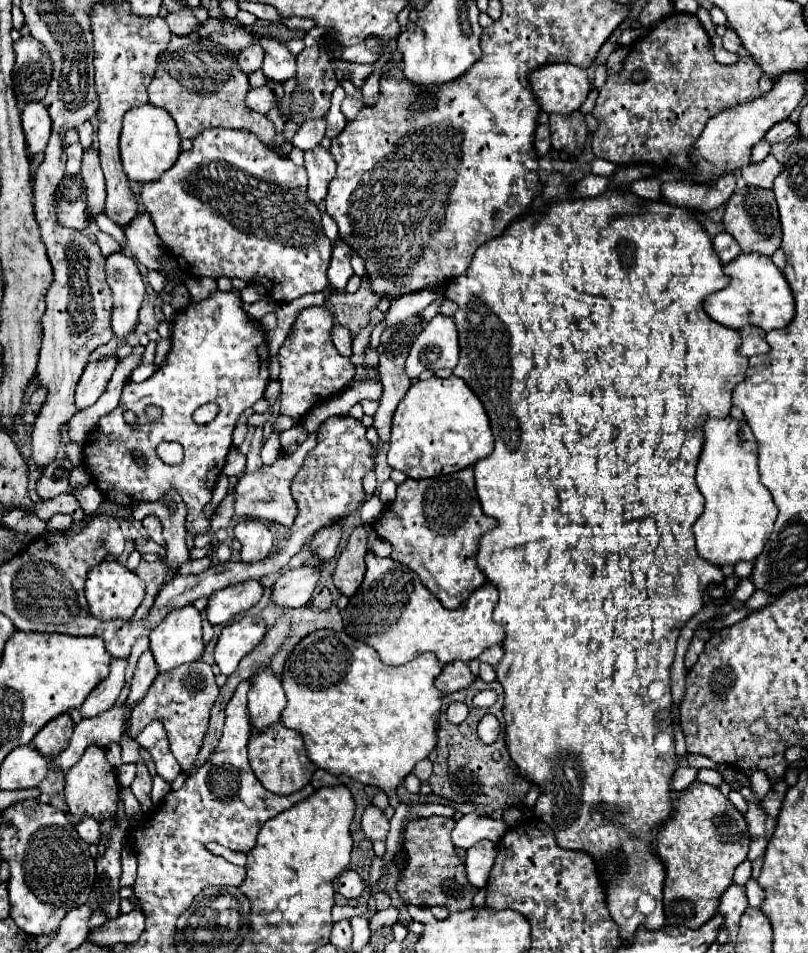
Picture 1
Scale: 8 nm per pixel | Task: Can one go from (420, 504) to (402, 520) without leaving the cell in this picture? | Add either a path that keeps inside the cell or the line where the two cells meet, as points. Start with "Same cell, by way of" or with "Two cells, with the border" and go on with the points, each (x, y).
Same cell, by way of (410, 512)

